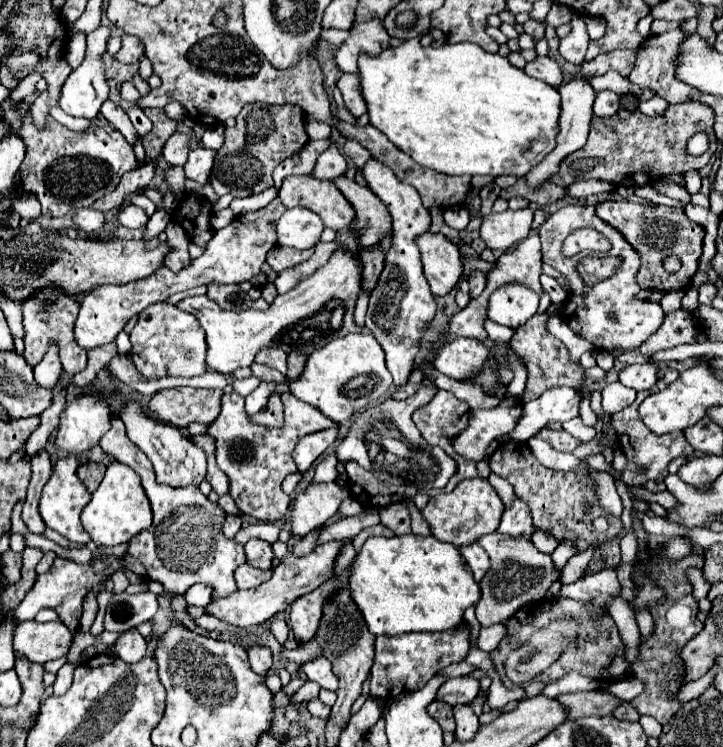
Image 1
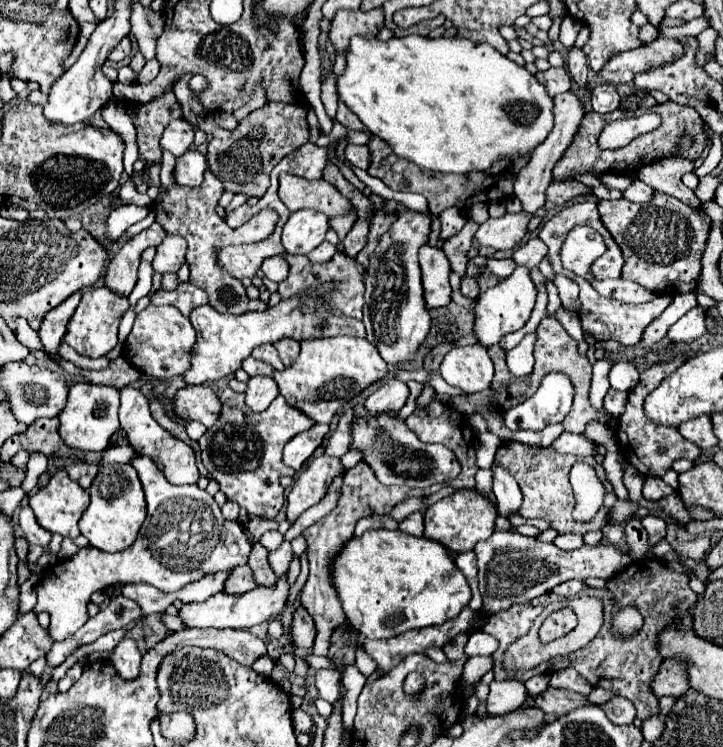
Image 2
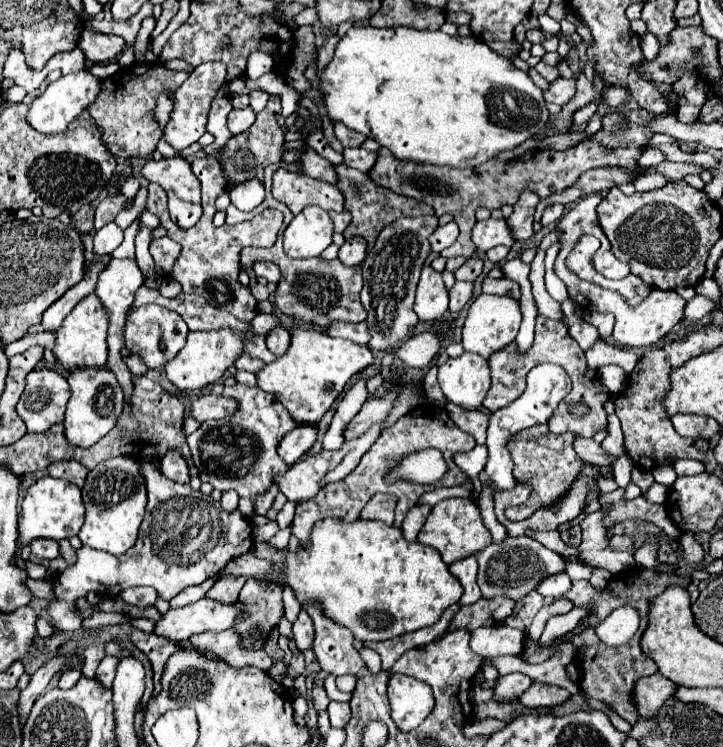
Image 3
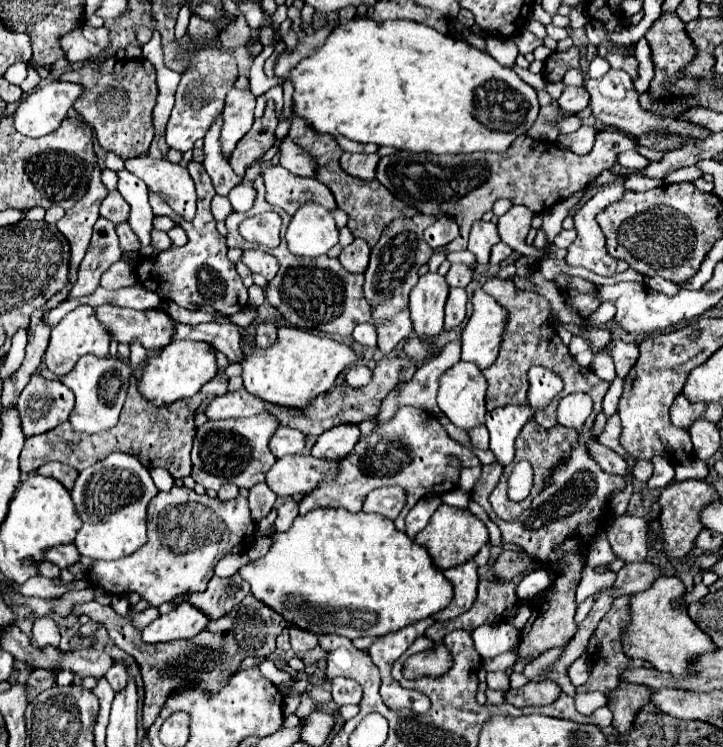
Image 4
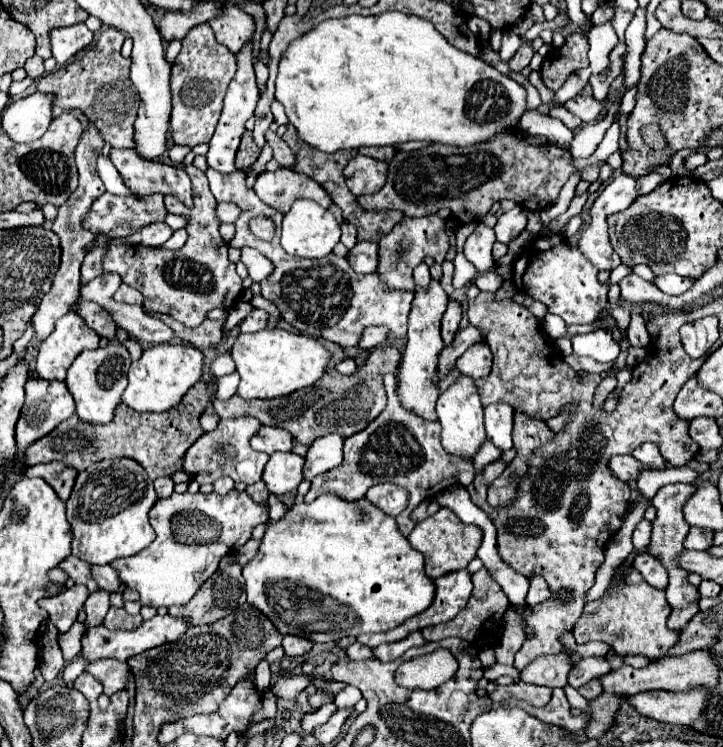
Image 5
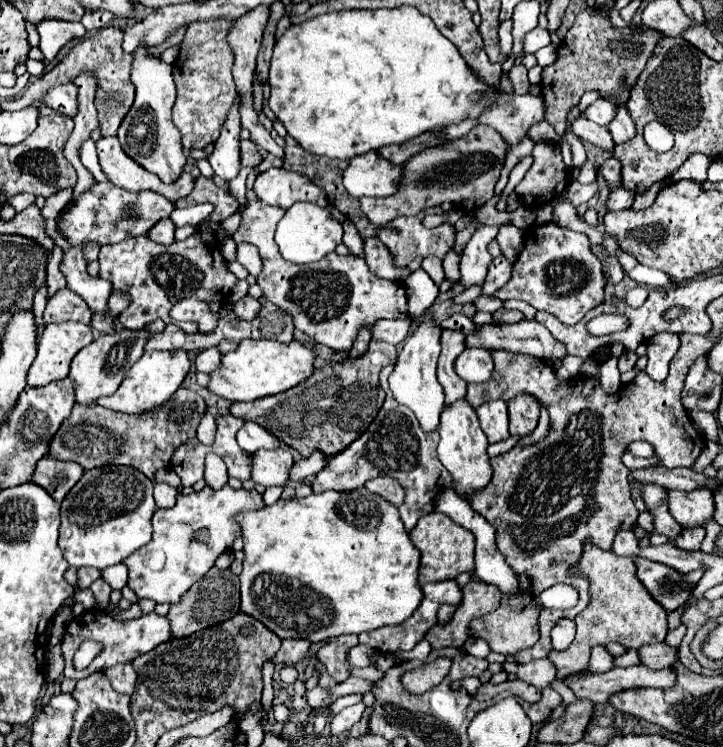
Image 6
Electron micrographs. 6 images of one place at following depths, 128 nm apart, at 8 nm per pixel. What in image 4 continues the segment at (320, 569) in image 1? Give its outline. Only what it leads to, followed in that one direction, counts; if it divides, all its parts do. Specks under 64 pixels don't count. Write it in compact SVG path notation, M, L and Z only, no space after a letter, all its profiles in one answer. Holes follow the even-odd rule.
M184 602L176 606L172 612L158 616L150 626L142 630L144 642L168 642L168 640L188 640L192 636L198 636L208 626L208 616L200 612L198 608L192 608L192 604Z

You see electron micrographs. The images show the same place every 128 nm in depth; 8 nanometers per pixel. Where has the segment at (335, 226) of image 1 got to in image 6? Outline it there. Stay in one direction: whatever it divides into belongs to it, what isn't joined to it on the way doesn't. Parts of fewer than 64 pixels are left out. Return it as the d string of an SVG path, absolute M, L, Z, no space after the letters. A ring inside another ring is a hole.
M270 168L258 174L254 182L256 196L270 206L280 206L288 210L294 202L312 202L318 206L328 206L324 190L304 174L288 172L284 168Z

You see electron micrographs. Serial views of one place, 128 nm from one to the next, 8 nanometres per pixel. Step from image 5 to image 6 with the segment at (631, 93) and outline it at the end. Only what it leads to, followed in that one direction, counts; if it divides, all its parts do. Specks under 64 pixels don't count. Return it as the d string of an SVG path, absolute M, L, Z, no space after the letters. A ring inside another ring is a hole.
M626 104L618 106L618 112L616 112L612 124L608 124L608 130L610 130L616 144L622 144L622 142L626 142L628 138L634 136L634 122L632 122L632 118L628 114Z

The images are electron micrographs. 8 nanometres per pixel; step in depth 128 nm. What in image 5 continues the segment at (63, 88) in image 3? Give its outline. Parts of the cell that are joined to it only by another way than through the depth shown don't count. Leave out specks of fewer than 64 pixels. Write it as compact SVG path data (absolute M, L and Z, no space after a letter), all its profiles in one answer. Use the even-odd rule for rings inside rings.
M34 92L14 100L2 112L2 128L14 142L38 140L54 120L54 94Z

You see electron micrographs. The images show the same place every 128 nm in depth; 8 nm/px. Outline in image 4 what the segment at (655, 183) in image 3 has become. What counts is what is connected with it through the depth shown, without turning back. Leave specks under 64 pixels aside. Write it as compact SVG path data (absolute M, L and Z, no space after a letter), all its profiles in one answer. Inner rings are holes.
M690 166L690 168L682 168L682 170L676 170L676 172L672 172L672 174L668 174L666 178L664 178L664 184L676 184L676 182L682 182L682 180L688 180L688 182L692 182L692 180L696 180L700 176L700 170L698 168L694 168L694 166Z

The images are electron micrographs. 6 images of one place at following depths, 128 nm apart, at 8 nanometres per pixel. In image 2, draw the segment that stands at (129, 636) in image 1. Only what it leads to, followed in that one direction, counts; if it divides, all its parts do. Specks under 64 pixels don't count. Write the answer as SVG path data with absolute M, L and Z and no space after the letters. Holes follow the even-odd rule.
M126 636L124 640L118 642L118 646L114 650L110 650L110 662L114 664L118 674L126 680L138 676L140 660L142 660L142 654L140 654L140 648L134 638Z

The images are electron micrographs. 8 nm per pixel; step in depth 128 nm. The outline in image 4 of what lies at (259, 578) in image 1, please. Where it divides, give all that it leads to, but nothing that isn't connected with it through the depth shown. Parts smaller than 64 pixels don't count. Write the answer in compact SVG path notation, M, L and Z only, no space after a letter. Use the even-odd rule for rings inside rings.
M238 574L228 578L214 576L208 582L208 588L204 592L190 594L188 602L200 608L202 612L206 612L212 620L218 620L224 614L228 614L248 592L250 592L250 584L242 580Z

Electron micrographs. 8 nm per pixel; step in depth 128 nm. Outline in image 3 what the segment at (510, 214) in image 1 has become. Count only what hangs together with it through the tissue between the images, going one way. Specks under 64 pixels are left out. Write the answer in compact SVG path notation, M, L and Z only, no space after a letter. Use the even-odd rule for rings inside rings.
M552 205L552 206L548 206L544 212L543 212L543 215L542 215L542 218L541 218L541 224L542 226L547 226L553 222L556 222L556 220L559 218L559 211L561 210L562 208L562 216L564 214L564 206L562 205ZM488 218L484 222L476 222L474 230L472 230L472 240L476 244L478 250L490 250L494 246L514 246L516 240L512 240L512 228L508 228L506 218L502 220L494 220Z

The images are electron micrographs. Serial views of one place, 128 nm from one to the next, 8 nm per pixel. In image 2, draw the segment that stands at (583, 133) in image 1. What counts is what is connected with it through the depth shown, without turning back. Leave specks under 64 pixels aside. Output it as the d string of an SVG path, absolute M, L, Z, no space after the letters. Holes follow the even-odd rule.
M564 92L560 96L554 96L554 128L550 132L550 136L544 140L544 144L540 144L532 158L528 160L528 164L518 172L516 182L514 182L514 194L520 198L522 206L526 212L536 212L538 208L544 206L544 192L548 188L548 184L552 182L552 170L558 164L560 156L564 156L564 152L568 150L568 144L572 144L572 140L576 138L576 132L582 124L586 110L584 110L584 102L572 92Z

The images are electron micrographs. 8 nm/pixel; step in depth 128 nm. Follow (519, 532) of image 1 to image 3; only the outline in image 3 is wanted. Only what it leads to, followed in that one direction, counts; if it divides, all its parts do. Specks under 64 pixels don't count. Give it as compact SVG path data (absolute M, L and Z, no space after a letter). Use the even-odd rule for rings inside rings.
M538 364L528 374L526 392L518 400L514 400L510 406L492 412L490 426L488 426L488 442L486 442L486 446L488 446L488 464L486 464L484 472L494 482L494 486L498 490L512 490L516 486L516 480L512 476L512 466L514 464L512 464L512 460L508 456L508 450L506 450L506 438L510 434L516 434L518 430L530 428L534 424L546 424L552 418L552 412L556 412L560 402L568 396L570 388L572 388L572 384L570 384L568 374L564 372L564 368L560 368L556 364Z

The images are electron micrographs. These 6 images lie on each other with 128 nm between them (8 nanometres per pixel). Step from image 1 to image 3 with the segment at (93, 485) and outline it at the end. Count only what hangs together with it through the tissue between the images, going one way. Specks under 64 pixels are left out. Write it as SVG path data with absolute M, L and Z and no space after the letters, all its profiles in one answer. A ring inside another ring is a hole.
M76 460L54 462L54 464L48 466L48 472L50 472L50 476L54 476L54 478L64 478L64 480L76 484L78 488L84 486L84 480L86 480L86 476L88 476L88 470L86 470L80 462L76 462Z

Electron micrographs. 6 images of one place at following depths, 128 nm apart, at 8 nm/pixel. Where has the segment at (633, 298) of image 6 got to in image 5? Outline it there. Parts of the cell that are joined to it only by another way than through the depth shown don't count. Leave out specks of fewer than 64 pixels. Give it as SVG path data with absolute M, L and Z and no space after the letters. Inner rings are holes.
M638 314L631 315L628 328L628 340L631 347L646 348L650 344L650 336L646 329L646 323Z

